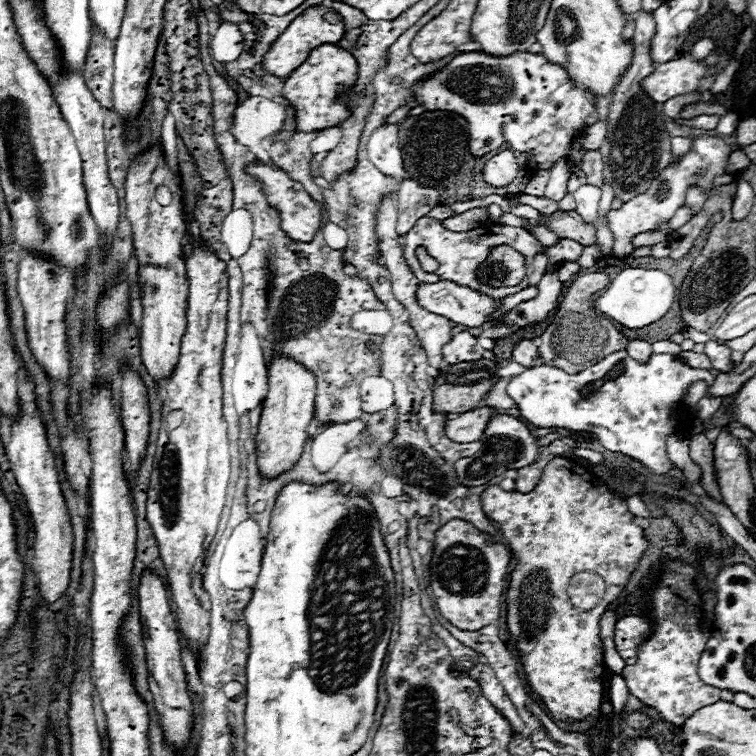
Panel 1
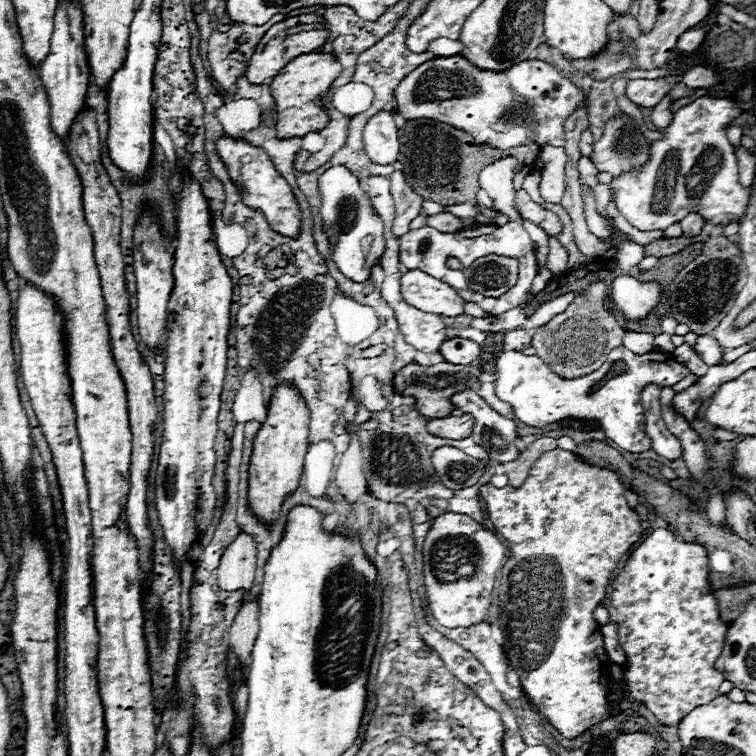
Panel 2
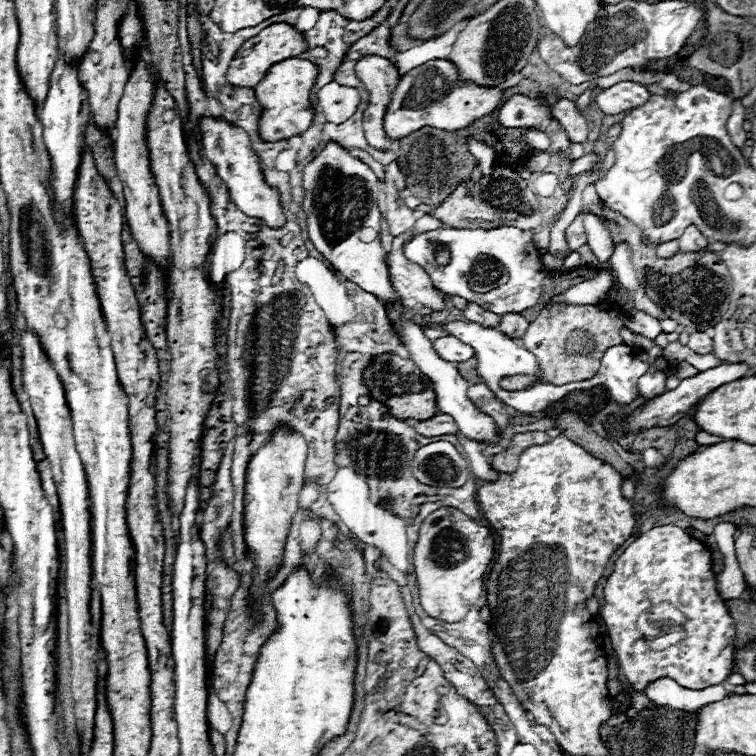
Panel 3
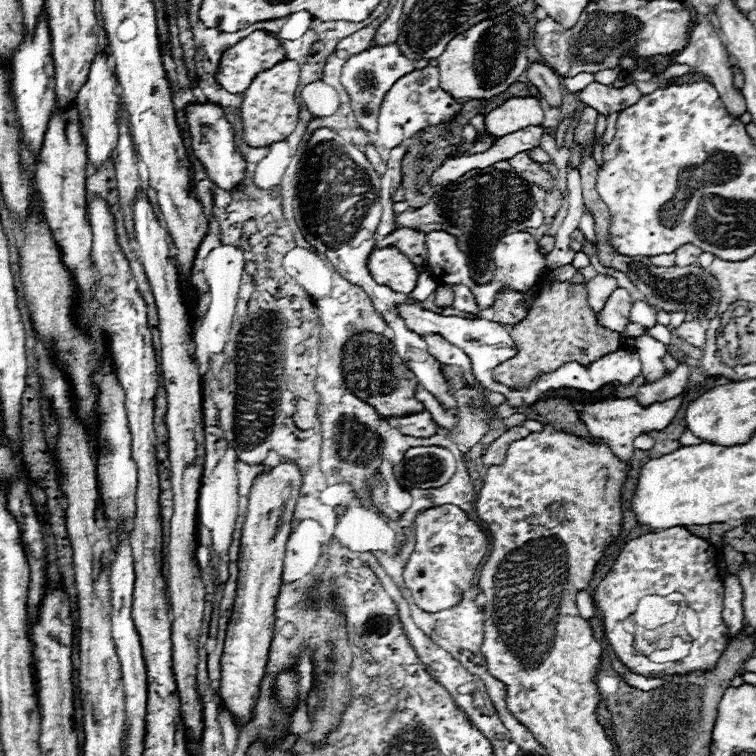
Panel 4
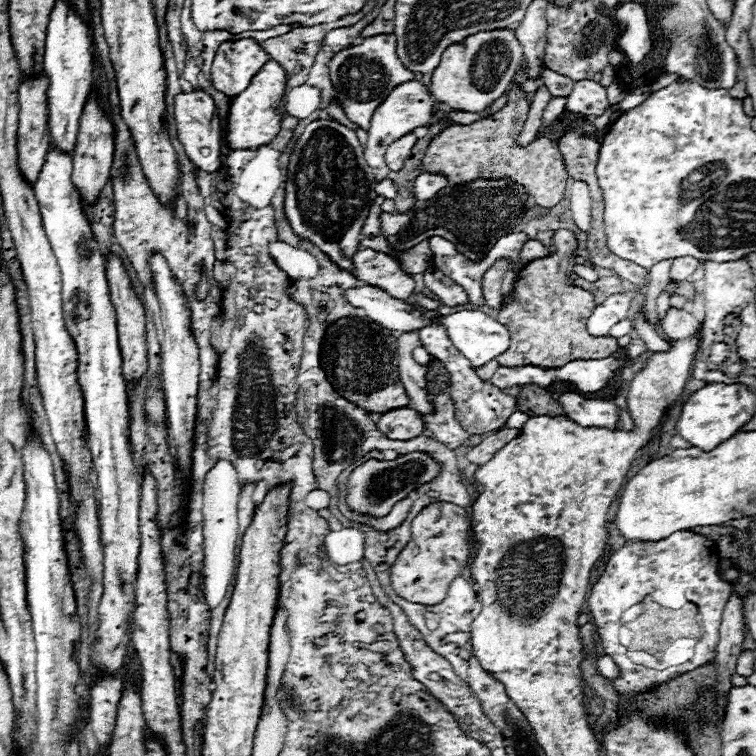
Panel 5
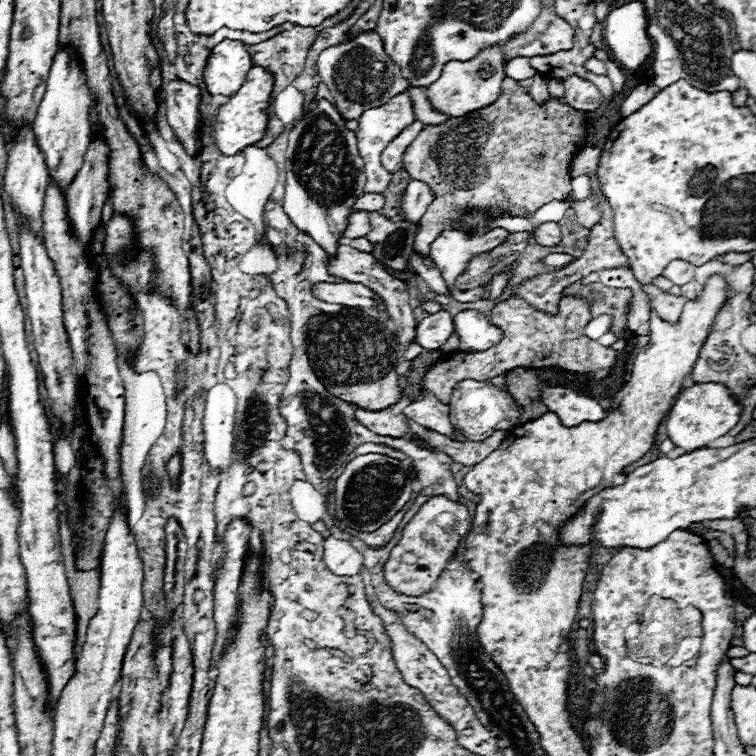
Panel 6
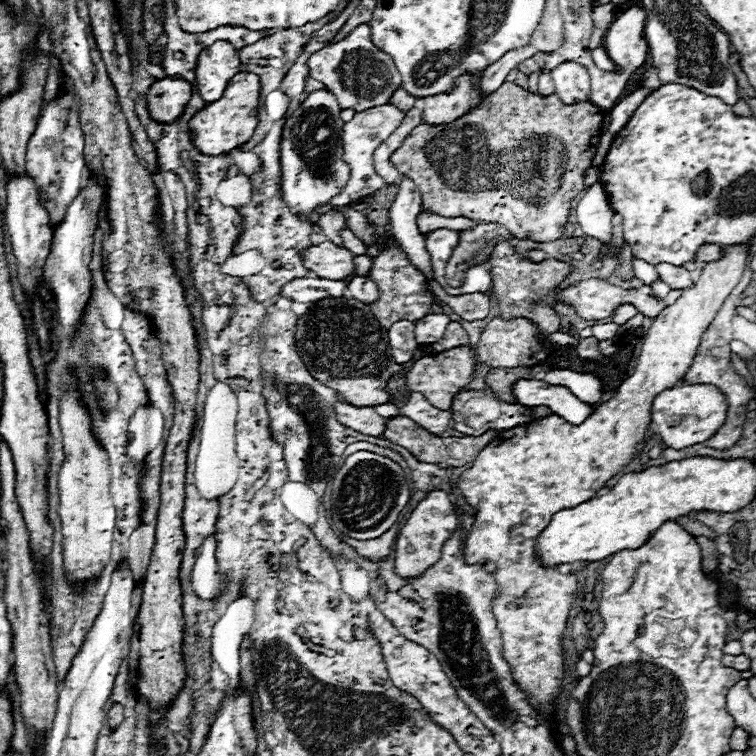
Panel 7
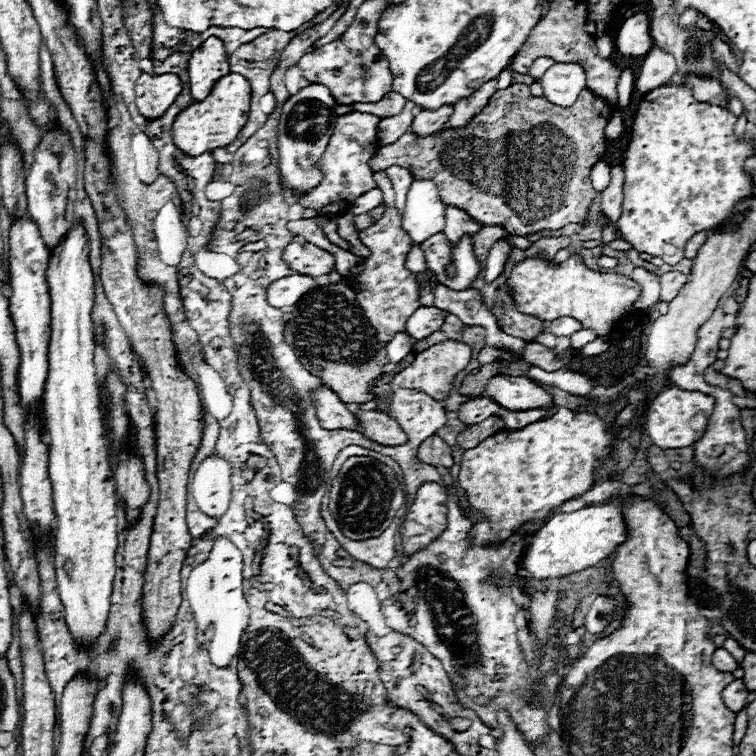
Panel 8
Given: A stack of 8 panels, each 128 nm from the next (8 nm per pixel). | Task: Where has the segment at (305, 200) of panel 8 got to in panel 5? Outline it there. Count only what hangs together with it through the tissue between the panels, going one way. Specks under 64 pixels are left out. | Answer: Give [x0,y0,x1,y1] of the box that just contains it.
[364,80,436,180]

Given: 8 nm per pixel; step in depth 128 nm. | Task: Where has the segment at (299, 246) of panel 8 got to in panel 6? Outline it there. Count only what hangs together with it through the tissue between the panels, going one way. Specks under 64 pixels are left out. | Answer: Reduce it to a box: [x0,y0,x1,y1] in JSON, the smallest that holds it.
[328,244,416,350]

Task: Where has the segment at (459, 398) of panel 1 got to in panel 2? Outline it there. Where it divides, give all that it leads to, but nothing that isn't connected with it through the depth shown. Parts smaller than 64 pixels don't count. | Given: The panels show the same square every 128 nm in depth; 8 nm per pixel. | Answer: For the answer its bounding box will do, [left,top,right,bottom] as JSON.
[394,364,482,418]

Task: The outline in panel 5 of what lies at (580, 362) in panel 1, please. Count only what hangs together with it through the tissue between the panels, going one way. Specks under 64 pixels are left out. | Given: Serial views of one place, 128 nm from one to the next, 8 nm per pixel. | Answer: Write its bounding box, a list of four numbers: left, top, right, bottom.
[476,230,620,380]

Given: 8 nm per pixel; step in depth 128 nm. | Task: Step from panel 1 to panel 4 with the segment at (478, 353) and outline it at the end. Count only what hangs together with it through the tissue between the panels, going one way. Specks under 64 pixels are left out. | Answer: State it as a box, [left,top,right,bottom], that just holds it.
[424,334,474,382]

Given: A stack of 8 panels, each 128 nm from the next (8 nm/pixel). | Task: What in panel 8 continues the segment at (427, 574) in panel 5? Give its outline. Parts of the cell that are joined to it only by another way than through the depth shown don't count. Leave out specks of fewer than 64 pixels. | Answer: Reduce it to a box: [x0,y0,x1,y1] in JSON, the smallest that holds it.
[400,482,446,556]

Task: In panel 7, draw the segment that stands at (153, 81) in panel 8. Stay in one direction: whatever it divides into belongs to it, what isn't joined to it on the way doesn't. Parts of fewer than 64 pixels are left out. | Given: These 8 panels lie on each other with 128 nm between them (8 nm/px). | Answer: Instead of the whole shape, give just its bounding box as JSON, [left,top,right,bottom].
[146,76,192,122]

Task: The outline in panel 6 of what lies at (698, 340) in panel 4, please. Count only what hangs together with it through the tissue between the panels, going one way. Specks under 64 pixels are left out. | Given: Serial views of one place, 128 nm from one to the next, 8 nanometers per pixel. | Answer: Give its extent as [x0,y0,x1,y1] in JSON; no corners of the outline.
[644,284,684,324]

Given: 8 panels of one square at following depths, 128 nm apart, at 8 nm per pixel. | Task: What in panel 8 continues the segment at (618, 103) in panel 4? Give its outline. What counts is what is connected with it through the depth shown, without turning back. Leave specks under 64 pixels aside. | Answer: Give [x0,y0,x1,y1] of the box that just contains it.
[540,62,586,106]

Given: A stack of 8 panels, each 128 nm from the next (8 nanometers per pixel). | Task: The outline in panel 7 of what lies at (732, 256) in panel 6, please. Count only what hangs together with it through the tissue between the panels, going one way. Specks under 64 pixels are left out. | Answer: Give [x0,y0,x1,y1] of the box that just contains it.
[696,244,722,262]

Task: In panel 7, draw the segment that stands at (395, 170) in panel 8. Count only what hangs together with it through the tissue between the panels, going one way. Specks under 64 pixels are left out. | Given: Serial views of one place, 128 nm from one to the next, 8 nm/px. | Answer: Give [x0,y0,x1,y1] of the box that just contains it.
[390,178,434,280]

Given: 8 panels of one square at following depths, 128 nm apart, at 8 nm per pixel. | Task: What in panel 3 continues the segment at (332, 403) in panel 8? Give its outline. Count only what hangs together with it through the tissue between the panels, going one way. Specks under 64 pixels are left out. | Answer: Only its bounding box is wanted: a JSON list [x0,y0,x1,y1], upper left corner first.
[414,414,460,436]

